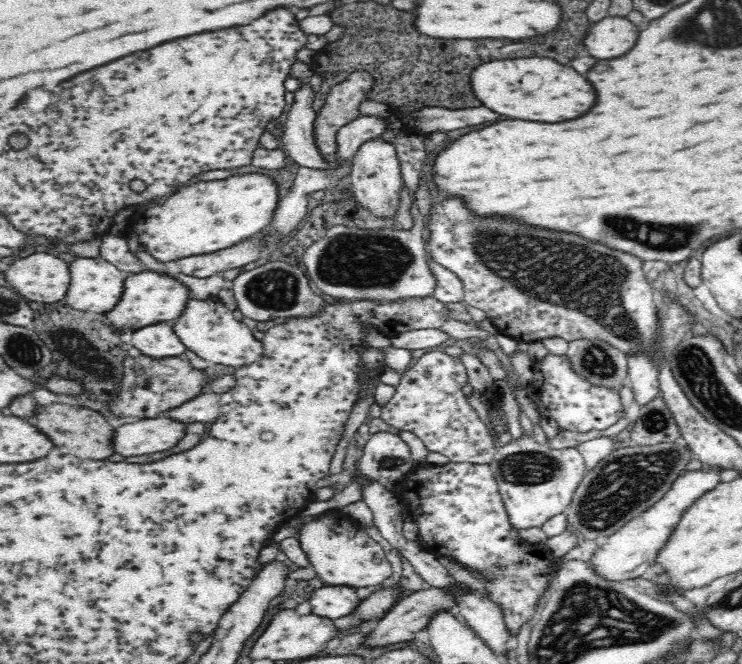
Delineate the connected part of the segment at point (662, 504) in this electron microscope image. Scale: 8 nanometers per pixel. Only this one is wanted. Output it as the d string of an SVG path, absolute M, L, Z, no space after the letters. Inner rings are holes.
M712 466L710 470L694 470L694 472L680 474L674 480L672 490L668 490L668 494L664 494L660 502L652 504L640 516L632 518L626 526L622 526L616 534L612 534L608 542L602 548L598 548L592 558L588 558L588 562L594 566L594 570L598 570L608 580L624 582L624 580L640 578L646 572L646 568L656 562L660 550L664 550L666 542L672 538L672 534L680 526L680 520L684 518L686 510L692 504L696 504L704 494L710 494L712 490L716 490L716 486L722 484L718 482L722 478L722 472L724 468Z

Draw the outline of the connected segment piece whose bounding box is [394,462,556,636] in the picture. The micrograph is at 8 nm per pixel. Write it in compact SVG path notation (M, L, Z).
M450 462L446 466L432 464L416 464L408 476L394 492L400 498L402 506L414 510L414 524L418 526L418 538L426 552L432 552L434 558L452 558L474 570L480 570L492 582L484 582L488 590L488 598L506 608L506 624L518 636L520 628L538 616L540 598L548 596L546 590L552 582L552 574L556 572L556 560L546 544L528 544L520 538L518 530L508 522L508 514L504 508L504 500L498 490L498 480L490 464L472 464L472 462Z

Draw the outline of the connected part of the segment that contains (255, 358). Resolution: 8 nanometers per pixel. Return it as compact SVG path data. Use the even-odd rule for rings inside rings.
M190 300L184 316L174 320L174 330L178 338L186 344L188 352L194 352L198 358L204 358L212 364L240 368L252 366L264 358L264 342L258 340L246 324L234 320L232 310L228 310L220 300Z

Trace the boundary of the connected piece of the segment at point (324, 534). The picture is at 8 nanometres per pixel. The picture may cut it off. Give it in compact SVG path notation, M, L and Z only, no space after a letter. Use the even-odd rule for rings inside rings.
M336 512L336 516L318 516L318 520L300 526L298 532L308 562L316 568L318 578L324 580L326 586L348 586L358 590L364 586L382 584L386 578L392 576L392 566L386 560L382 546L374 542L360 524L356 524L350 516L344 516L342 512Z

